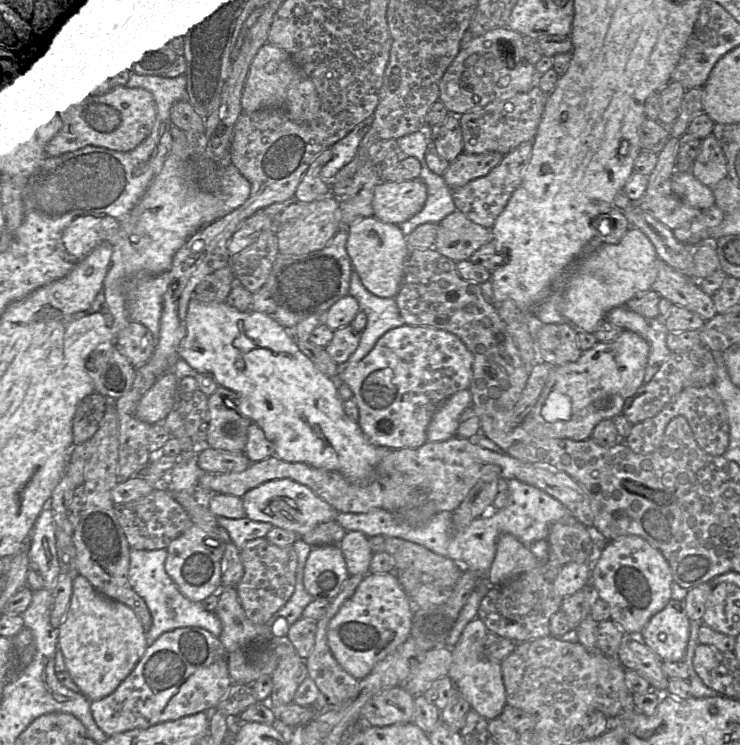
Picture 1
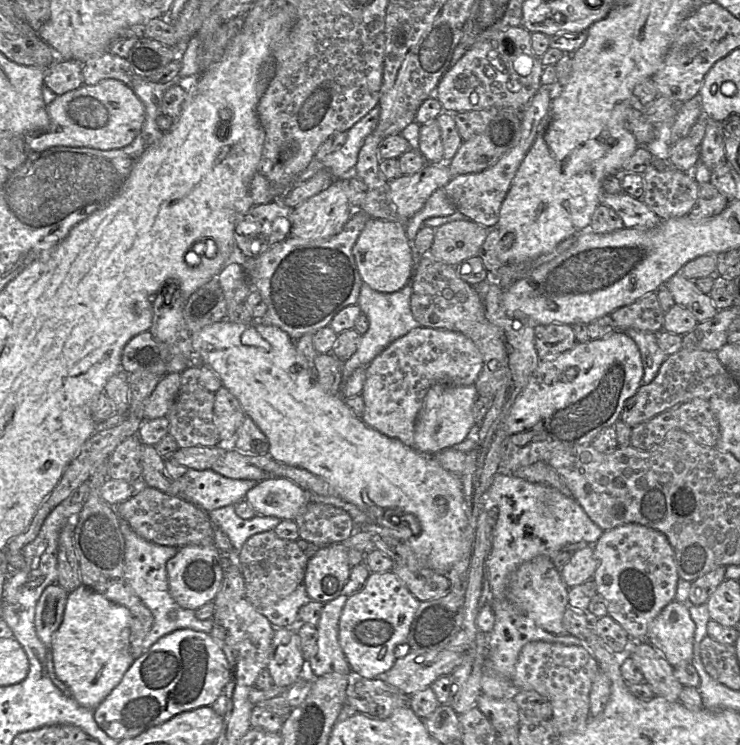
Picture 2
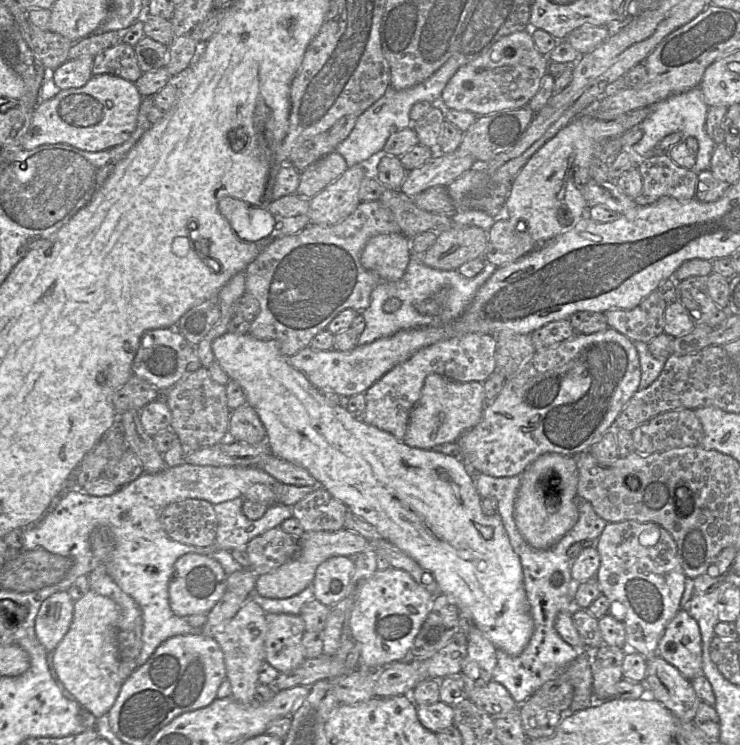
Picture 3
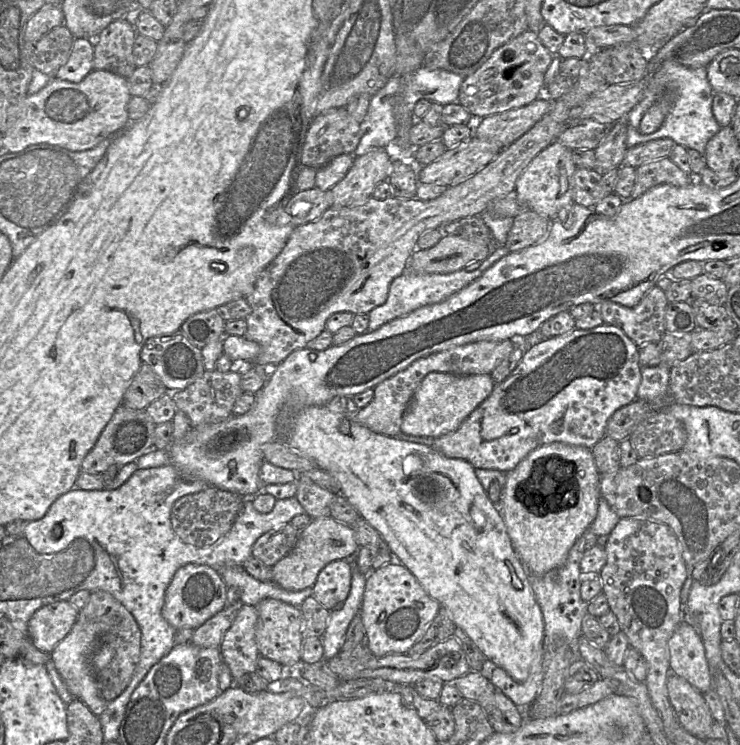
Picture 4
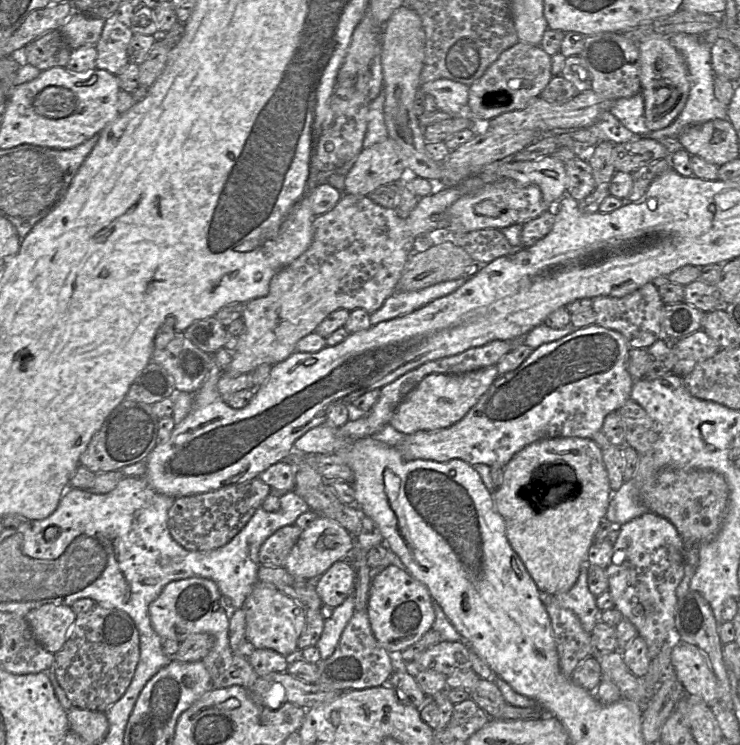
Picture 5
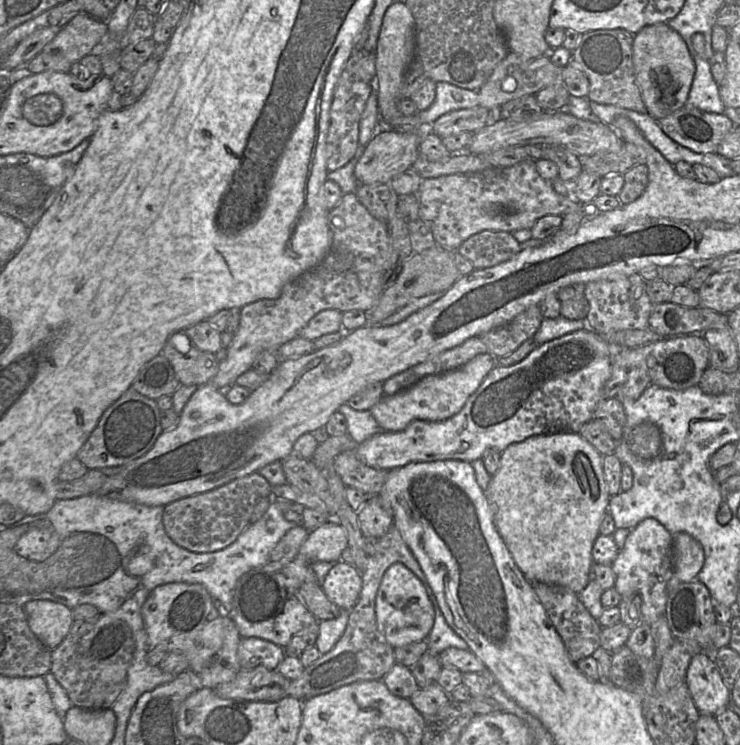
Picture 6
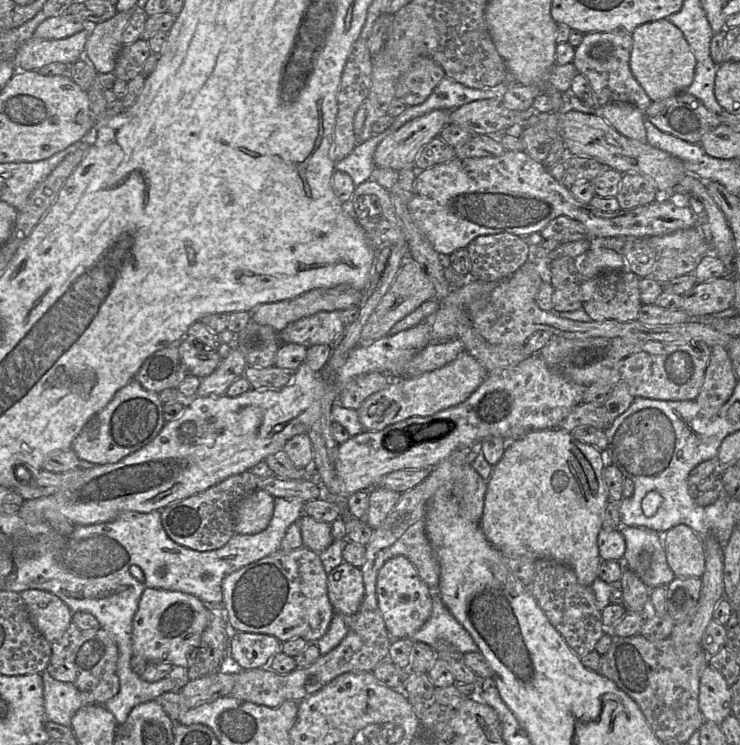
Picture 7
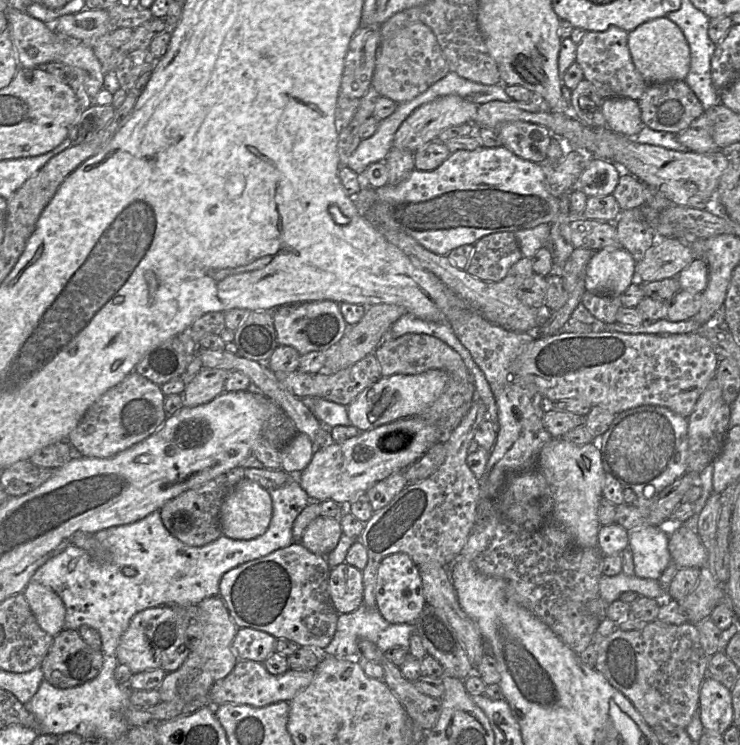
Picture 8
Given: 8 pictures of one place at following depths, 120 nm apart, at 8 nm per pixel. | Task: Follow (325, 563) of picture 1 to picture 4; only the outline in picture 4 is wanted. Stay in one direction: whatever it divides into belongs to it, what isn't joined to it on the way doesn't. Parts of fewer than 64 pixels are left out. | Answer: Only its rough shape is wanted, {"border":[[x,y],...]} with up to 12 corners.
{"border":[[334,560],[323,567],[313,596],[329,611],[348,596],[352,565]]}

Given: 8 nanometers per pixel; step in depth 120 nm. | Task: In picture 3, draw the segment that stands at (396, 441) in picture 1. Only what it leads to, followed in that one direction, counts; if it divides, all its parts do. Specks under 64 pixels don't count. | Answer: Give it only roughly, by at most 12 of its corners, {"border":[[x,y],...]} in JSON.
{"border":[[494,335],[418,350],[367,389],[361,419],[403,441],[426,377],[484,383]]}

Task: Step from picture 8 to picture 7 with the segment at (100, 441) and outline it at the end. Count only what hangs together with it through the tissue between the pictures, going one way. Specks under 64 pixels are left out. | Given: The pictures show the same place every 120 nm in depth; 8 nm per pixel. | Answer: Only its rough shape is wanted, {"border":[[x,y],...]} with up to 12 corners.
{"border":[[133,379],[85,424],[71,448],[117,463],[165,424],[159,394]]}

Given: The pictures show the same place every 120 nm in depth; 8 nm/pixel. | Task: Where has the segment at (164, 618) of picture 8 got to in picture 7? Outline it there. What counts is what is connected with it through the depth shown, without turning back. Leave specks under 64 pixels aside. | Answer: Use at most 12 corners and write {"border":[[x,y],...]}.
{"border":[[146,589],[132,650],[148,663],[189,668],[210,606]]}

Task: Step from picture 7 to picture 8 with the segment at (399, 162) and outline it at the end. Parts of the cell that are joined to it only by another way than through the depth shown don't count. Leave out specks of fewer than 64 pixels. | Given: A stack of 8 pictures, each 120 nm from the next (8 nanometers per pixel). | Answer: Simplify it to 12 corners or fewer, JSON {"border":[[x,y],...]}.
{"border":[[459,96],[417,108],[393,147],[415,153],[442,131],[473,124],[478,105]]}

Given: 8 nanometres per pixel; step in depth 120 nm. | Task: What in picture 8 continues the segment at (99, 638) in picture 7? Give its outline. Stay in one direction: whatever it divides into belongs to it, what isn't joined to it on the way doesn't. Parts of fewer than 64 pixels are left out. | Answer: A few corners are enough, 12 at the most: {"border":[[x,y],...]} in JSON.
{"border":[[78,630],[53,637],[41,663],[44,679],[57,688],[92,680],[101,650]]}

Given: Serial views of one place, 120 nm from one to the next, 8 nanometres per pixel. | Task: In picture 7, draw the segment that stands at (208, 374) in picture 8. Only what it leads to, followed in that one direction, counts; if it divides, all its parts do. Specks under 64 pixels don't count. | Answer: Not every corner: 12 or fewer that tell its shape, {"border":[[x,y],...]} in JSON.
{"border":[[232,346],[215,371],[201,379],[197,396],[225,395],[248,366]]}

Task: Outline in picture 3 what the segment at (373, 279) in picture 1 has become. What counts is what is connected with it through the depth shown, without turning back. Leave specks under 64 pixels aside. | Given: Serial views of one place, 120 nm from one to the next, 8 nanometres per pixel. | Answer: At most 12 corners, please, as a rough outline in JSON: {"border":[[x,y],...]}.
{"border":[[402,233],[372,237],[360,261],[380,281],[397,281],[411,255]]}

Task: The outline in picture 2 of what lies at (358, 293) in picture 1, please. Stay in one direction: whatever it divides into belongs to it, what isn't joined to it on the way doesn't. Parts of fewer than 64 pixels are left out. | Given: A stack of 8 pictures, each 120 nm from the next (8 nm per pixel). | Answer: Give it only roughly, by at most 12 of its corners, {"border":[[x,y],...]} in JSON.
{"border":[[363,282],[358,306],[369,320],[345,381],[389,344],[422,327],[410,308],[411,282],[393,293]]}

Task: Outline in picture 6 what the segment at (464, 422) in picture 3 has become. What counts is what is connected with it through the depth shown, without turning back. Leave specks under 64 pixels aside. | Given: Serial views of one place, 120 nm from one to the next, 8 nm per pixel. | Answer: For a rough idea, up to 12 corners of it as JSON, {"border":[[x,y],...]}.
{"border":[[481,354],[424,377],[370,412],[381,430],[446,420],[497,365]]}

